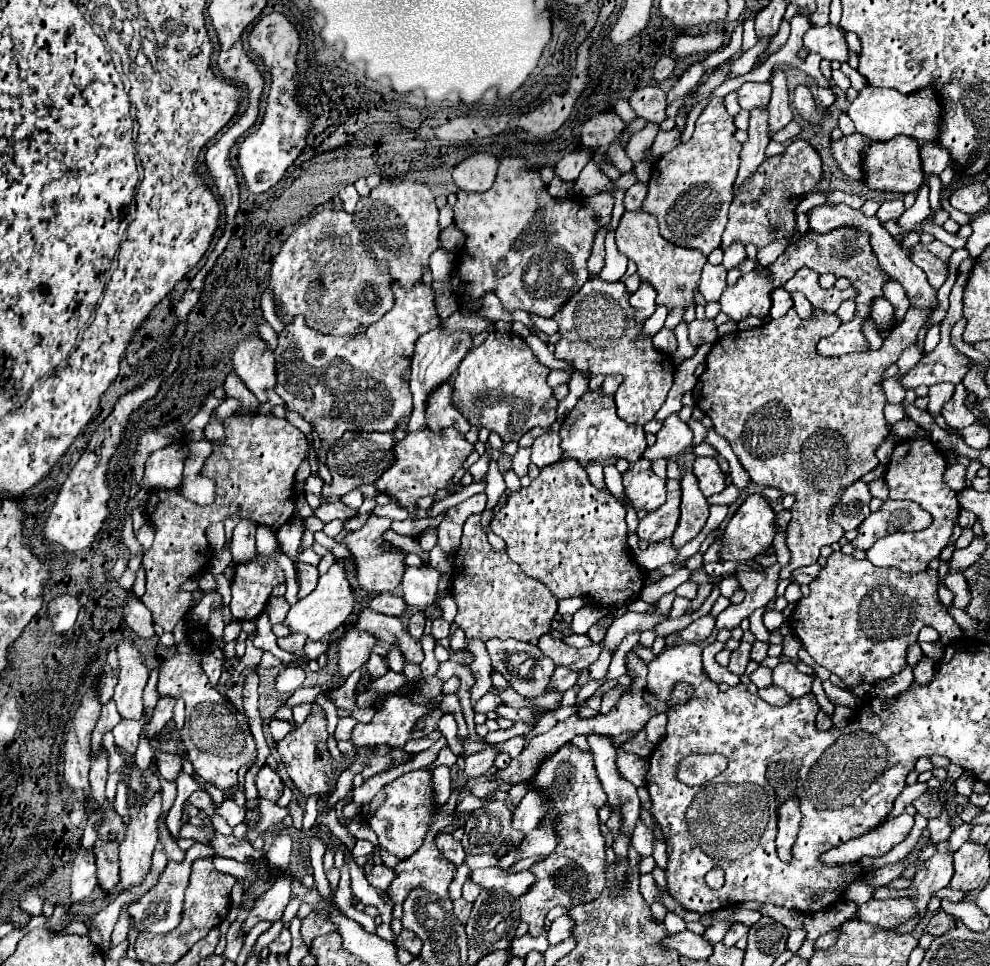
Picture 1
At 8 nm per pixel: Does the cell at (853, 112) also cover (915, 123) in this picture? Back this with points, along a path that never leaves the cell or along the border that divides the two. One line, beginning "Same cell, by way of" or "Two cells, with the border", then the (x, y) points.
Same cell, by way of (884, 114)

